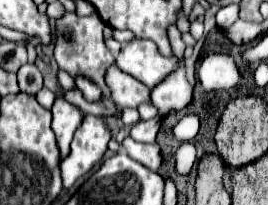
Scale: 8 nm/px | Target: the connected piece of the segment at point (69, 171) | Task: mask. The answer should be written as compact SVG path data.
M85 115L79 131L71 141L69 155L61 161L63 187L69 189L79 177L89 173L107 153L107 143L111 139L111 129L101 117Z

